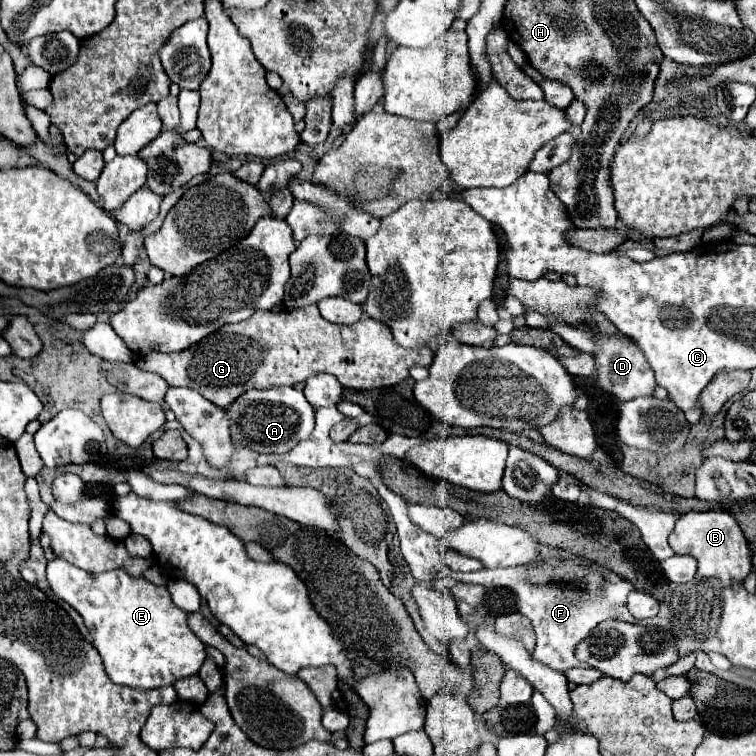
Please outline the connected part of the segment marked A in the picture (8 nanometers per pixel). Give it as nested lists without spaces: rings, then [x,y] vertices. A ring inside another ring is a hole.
[[[271,387],[263,391],[251,389],[249,393],[243,393],[227,411],[233,441],[237,441],[237,445],[249,445],[249,449],[259,453],[287,453],[315,429],[315,411],[303,391],[297,391],[295,387]]]

